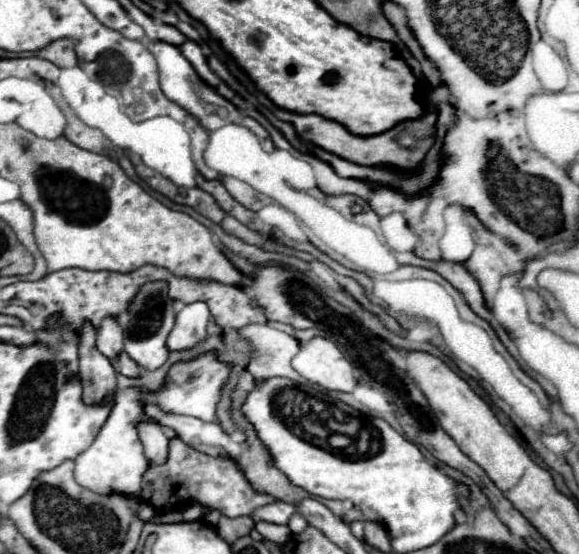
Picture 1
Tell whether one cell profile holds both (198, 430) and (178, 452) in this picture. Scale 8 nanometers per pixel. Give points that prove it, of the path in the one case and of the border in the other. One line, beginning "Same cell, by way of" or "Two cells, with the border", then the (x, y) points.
Two cells, with the border (176, 436), (181, 441), (187, 443), (188, 446), (193, 447), (197, 451), (207, 453), (207, 455), (232, 457), (240, 461)

